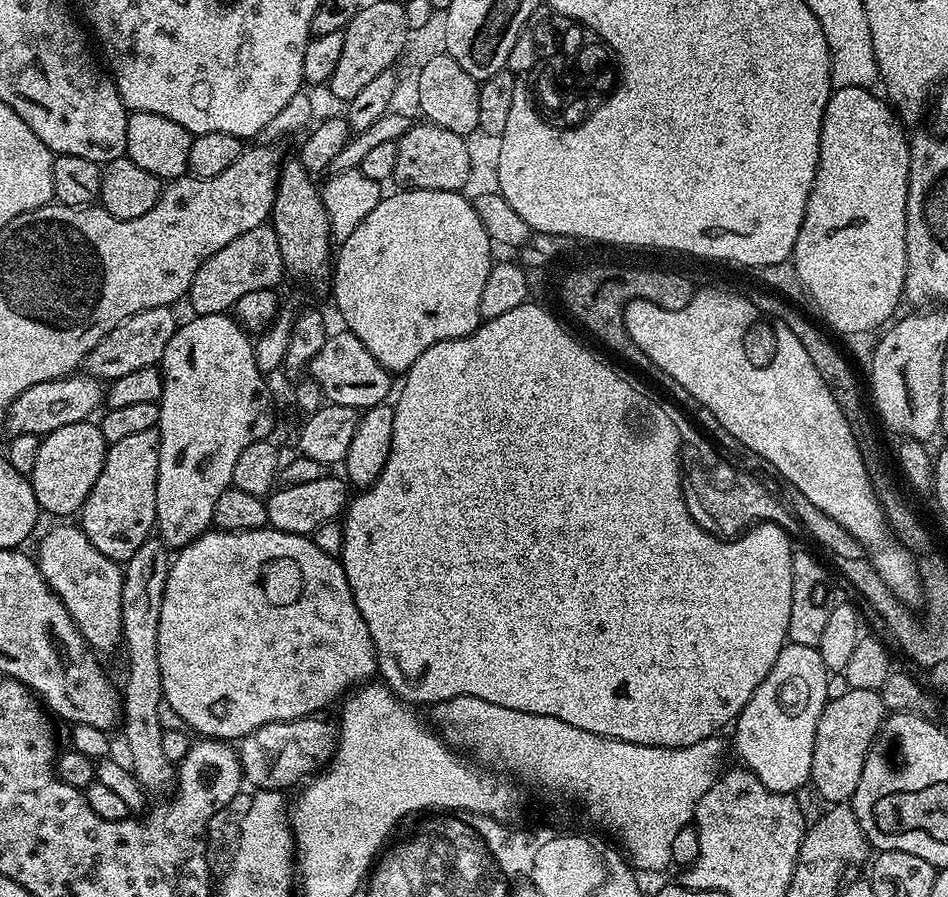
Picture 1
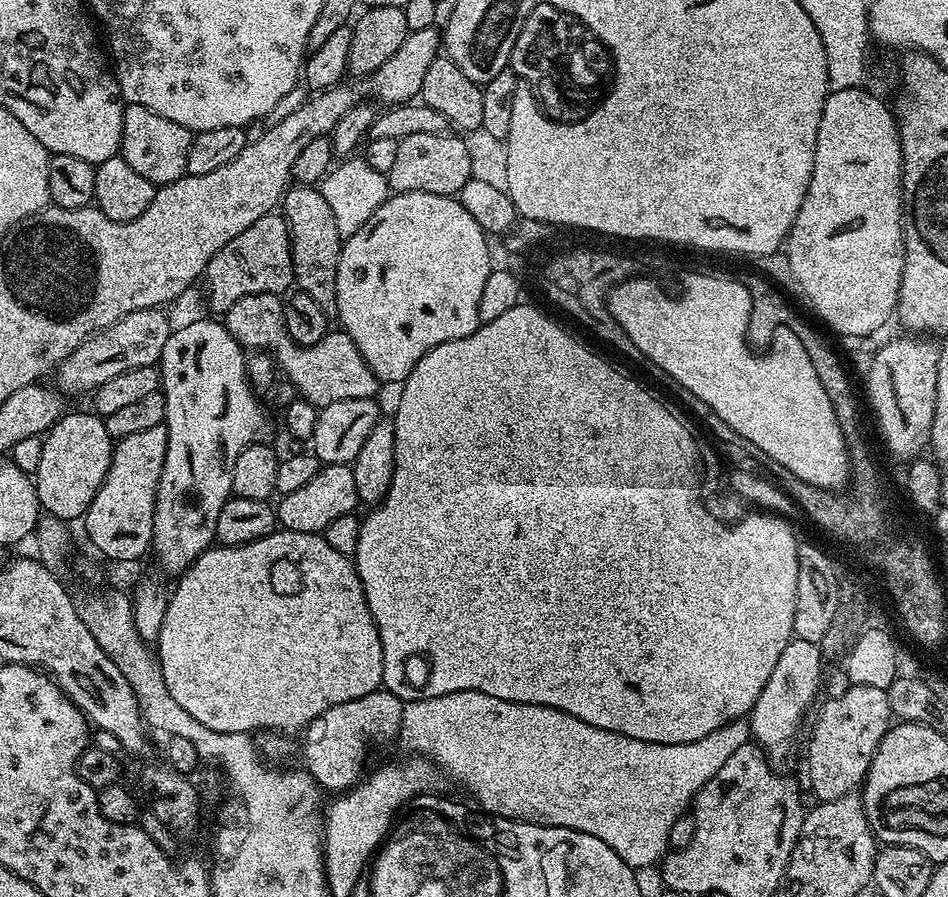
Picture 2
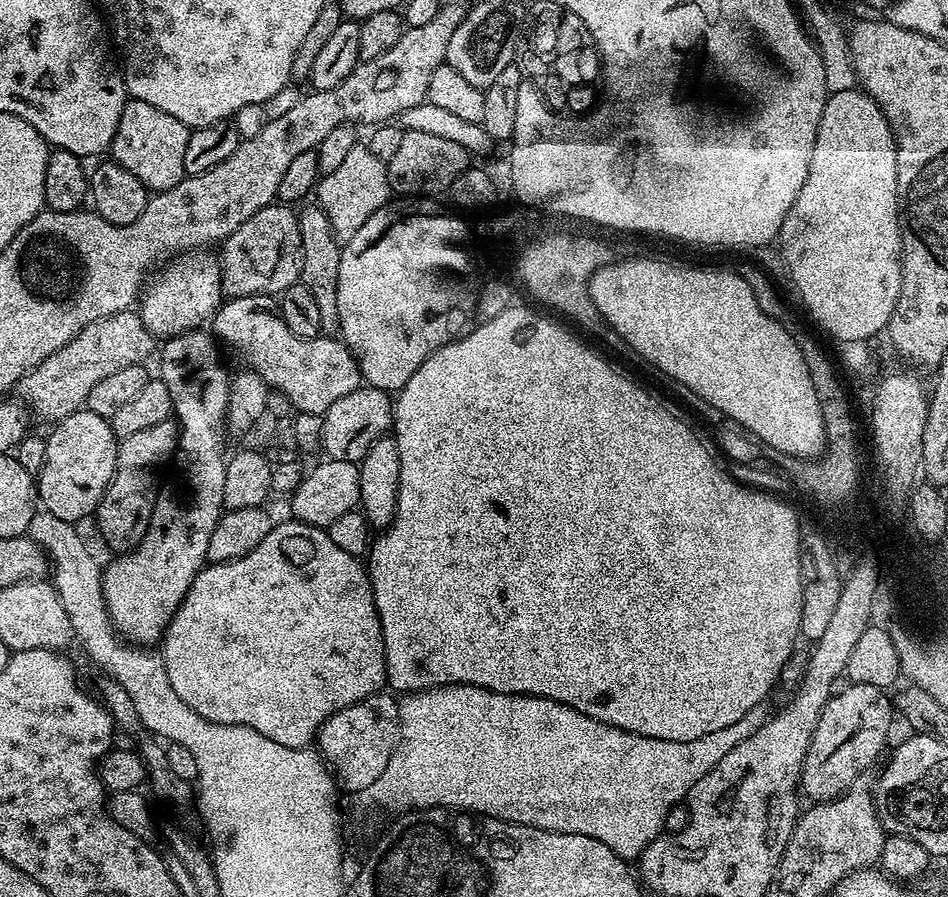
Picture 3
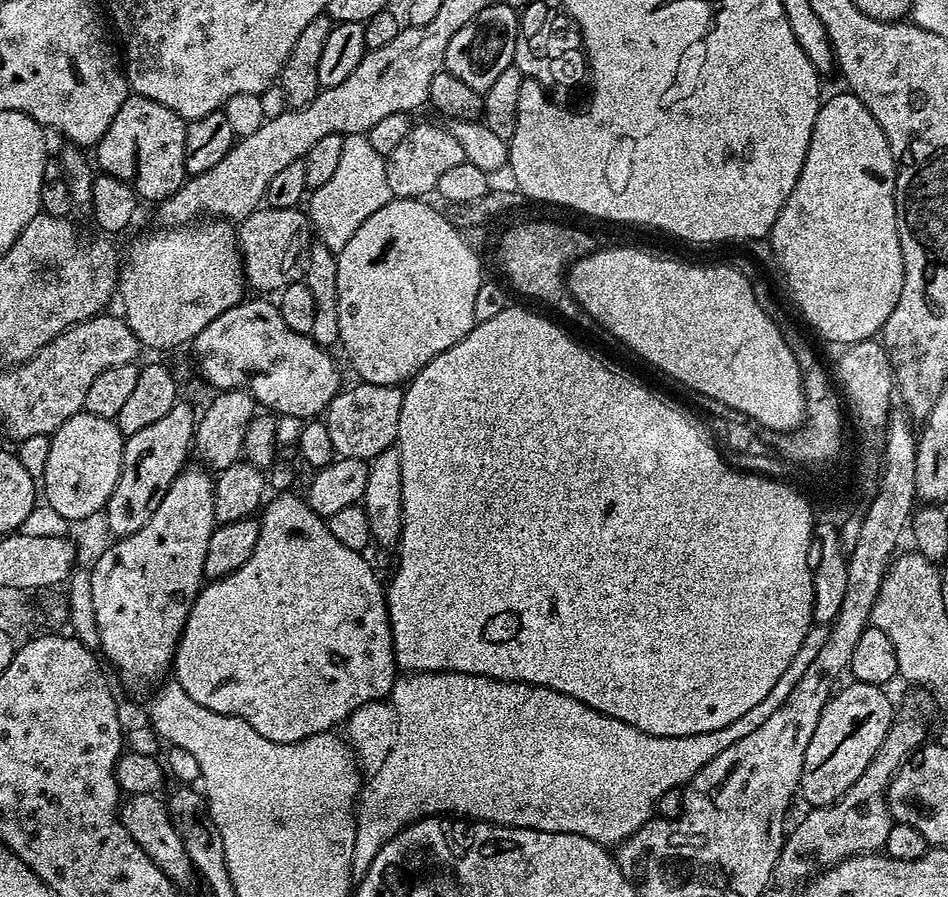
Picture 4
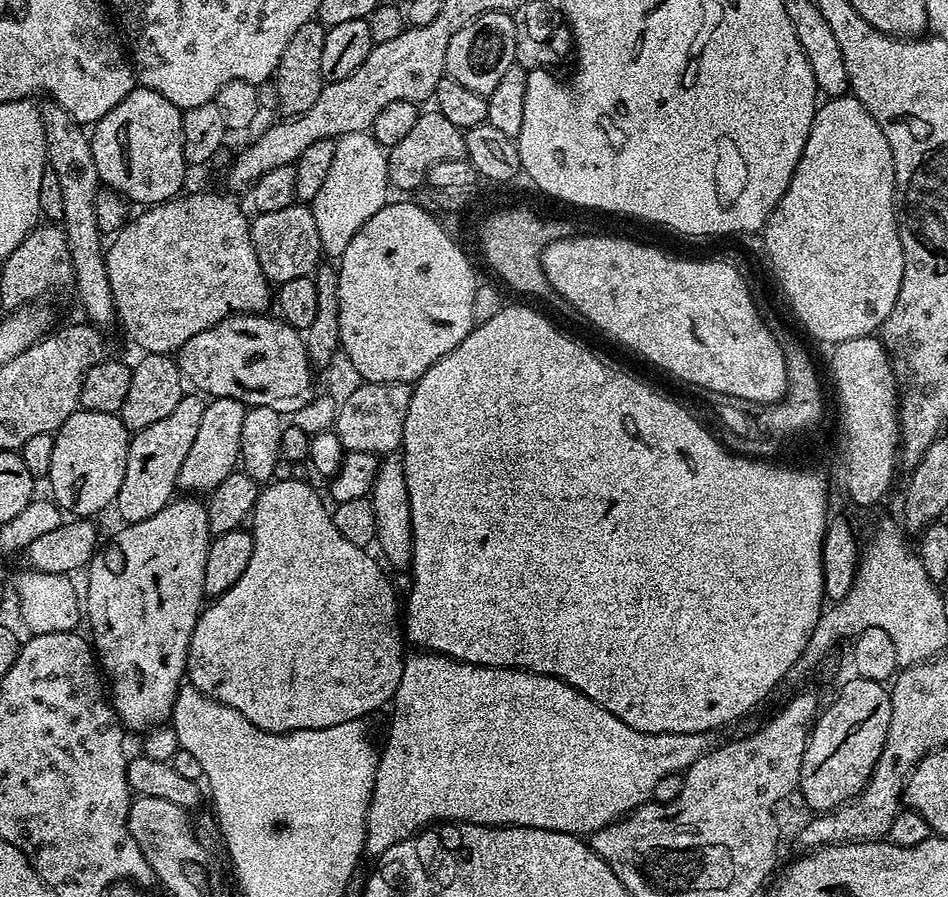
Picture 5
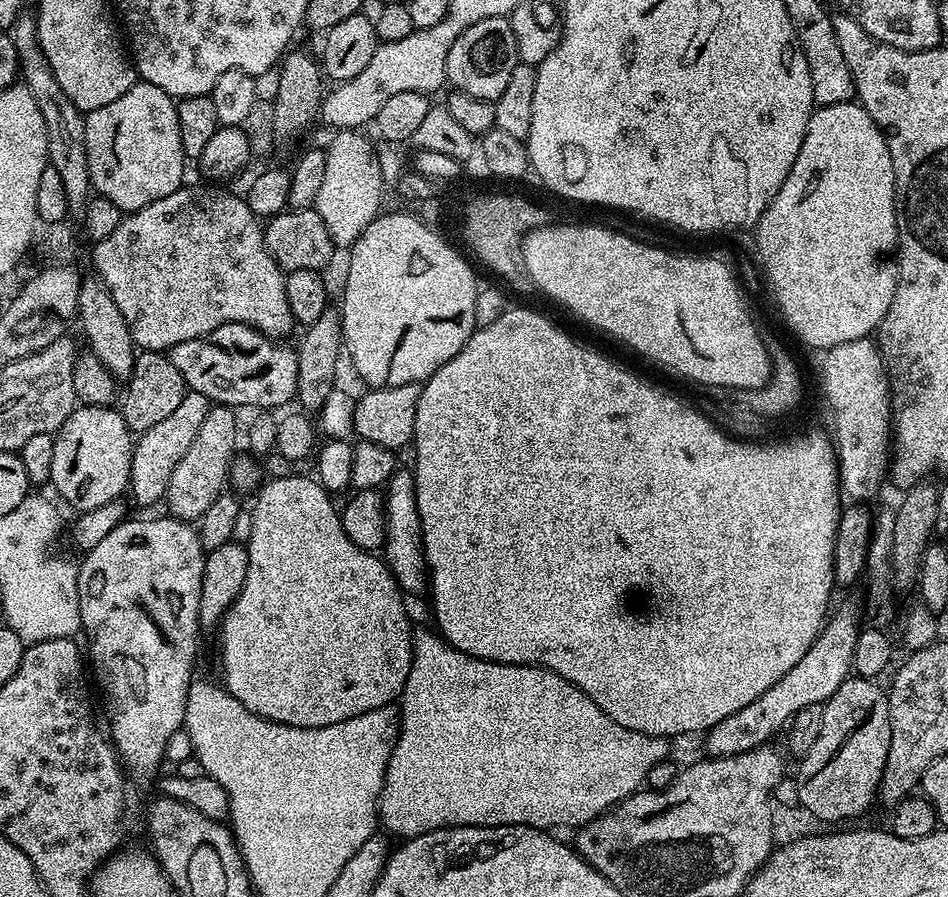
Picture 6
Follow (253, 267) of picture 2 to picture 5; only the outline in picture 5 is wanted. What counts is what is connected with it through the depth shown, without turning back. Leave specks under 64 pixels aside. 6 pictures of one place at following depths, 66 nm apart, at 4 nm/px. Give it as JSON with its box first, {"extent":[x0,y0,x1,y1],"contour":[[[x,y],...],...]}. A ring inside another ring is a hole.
{"extent":[251,202,322,286],"contour":[[[297,202],[286,206],[286,210],[274,210],[273,212],[261,212],[251,221],[252,241],[254,242],[254,254],[258,254],[258,266],[262,274],[273,285],[279,286],[290,282],[290,278],[302,278],[312,276],[322,260],[320,239],[318,238],[318,222],[314,222],[314,214],[307,203]]]}

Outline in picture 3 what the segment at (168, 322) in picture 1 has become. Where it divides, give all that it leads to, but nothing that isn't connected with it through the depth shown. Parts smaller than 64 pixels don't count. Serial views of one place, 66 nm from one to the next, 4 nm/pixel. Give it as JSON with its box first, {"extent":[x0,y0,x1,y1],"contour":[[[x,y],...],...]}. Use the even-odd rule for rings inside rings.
{"extent":[19,310,154,422],"contour":[[[129,310],[110,314],[98,322],[90,322],[90,326],[86,326],[73,340],[66,342],[62,350],[54,350],[50,358],[46,358],[38,366],[31,368],[20,379],[19,399],[27,405],[35,419],[37,416],[40,420],[52,420],[51,422],[66,420],[70,414],[81,411],[87,405],[90,390],[94,390],[94,386],[98,386],[102,378],[110,378],[110,374],[115,374],[117,370],[126,370],[126,366],[144,364],[147,356],[152,352],[152,344],[154,344],[154,338],[150,330],[146,330],[139,311]]]}

